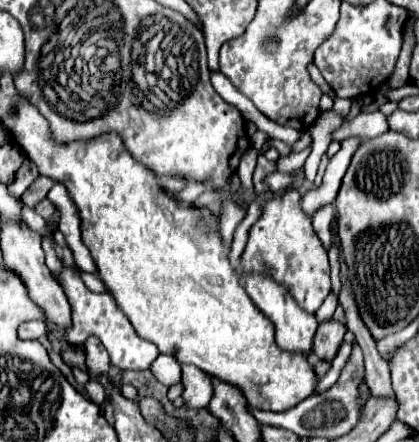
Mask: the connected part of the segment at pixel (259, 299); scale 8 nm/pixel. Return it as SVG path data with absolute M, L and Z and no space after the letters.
M250 272L248 278L244 278L244 286L246 286L246 292L252 298L252 302L274 322L278 346L284 350L290 350L290 352L310 354L312 352L312 338L314 338L316 326L318 326L316 316L302 310L298 306L298 302L292 298L292 294L278 280L270 278L264 272Z

